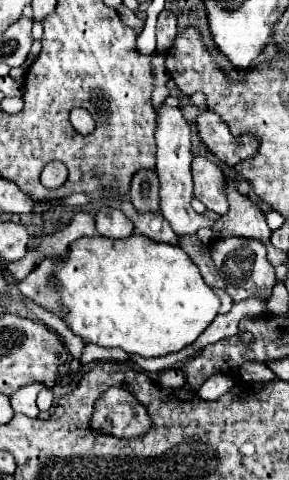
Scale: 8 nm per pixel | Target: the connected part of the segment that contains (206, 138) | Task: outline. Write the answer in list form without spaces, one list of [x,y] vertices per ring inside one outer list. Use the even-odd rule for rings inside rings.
[[[205,111],[197,119],[197,129],[209,151],[229,167],[255,155],[255,139],[235,139],[227,123],[223,123],[223,119],[213,111]]]

